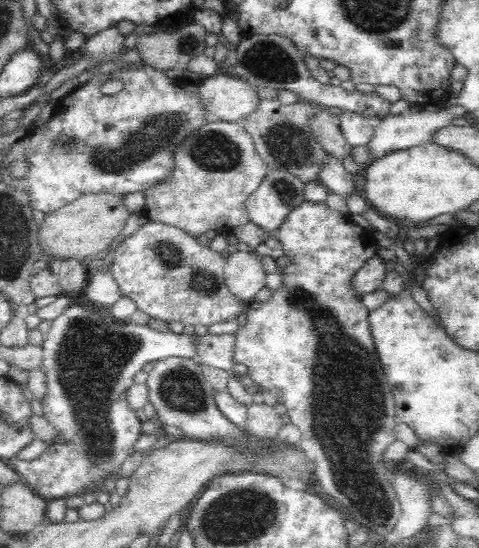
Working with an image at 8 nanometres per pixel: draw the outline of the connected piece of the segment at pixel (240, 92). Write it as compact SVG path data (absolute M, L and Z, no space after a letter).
M230 72L203 80L198 86L207 121L242 122L260 101L254 85Z

